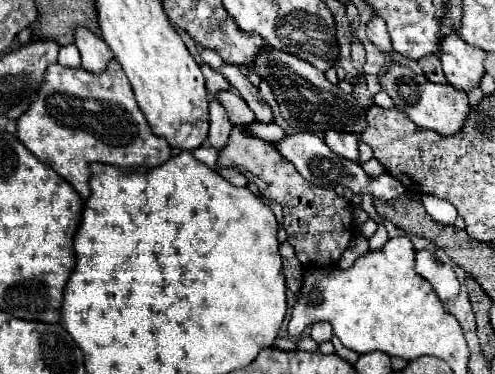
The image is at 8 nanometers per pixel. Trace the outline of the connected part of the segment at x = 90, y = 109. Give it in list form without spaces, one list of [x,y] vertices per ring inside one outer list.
[[[109,60],[105,72],[89,74],[83,68],[67,68],[61,64],[51,64],[45,72],[45,80],[37,90],[37,98],[25,114],[17,118],[17,138],[29,148],[43,164],[51,166],[59,176],[63,176],[83,200],[89,198],[89,162],[103,162],[115,166],[147,166],[155,168],[171,158],[171,146],[165,138],[155,136],[141,114],[131,84],[117,60]]]

